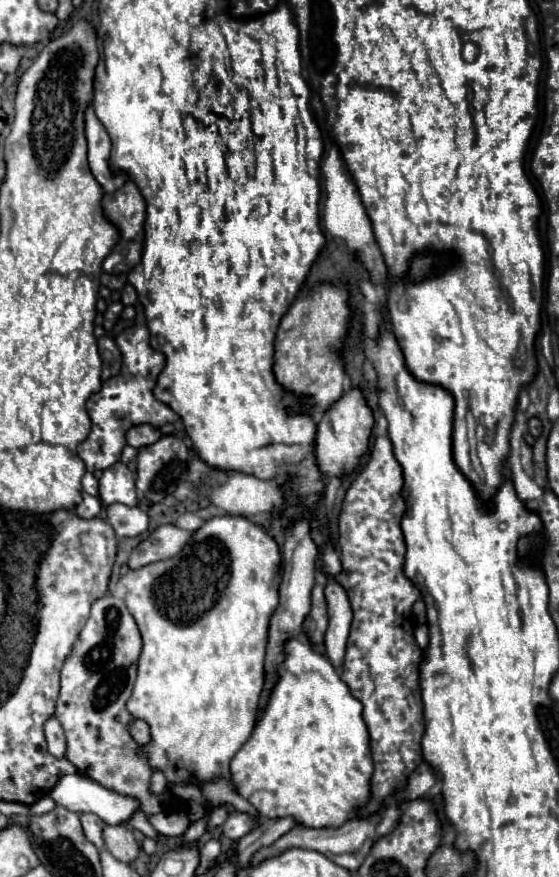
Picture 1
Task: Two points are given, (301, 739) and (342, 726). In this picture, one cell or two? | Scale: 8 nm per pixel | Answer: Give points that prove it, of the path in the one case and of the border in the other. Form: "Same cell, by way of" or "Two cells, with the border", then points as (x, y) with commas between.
Same cell, by way of (325, 734)

